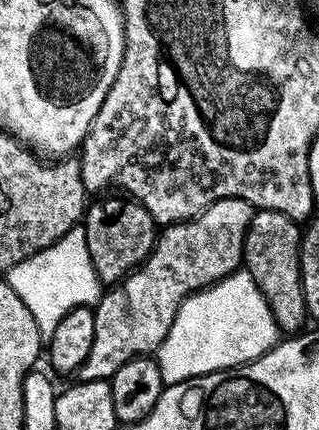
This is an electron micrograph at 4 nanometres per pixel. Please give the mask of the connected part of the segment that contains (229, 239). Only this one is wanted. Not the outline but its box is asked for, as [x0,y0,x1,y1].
[77,199,255,383]

